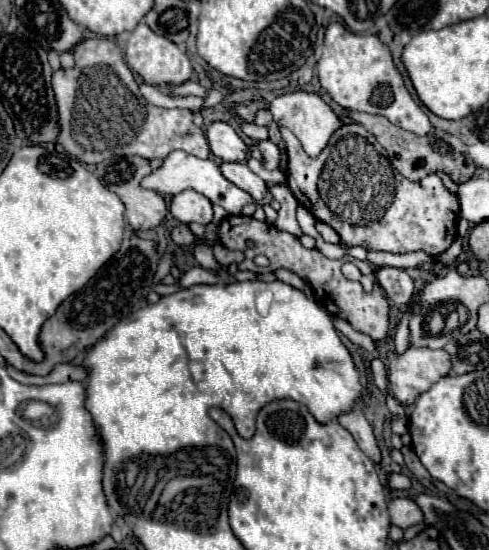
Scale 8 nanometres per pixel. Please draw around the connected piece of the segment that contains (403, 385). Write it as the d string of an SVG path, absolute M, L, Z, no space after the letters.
M408 346L408 350L404 354L398 352L388 352L386 356L388 362L388 380L390 380L390 390L392 396L404 404L404 406L412 406L414 400L426 392L432 384L436 384L440 378L448 376L452 370L452 358L446 350L430 350L430 348L416 348L416 346Z

